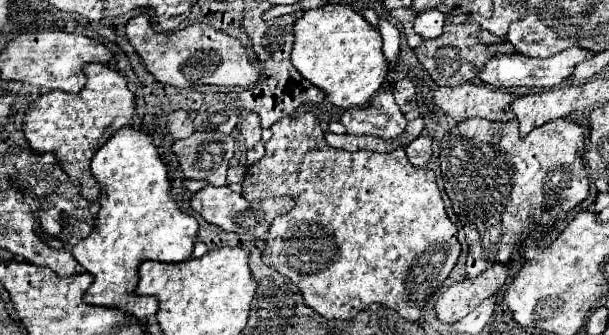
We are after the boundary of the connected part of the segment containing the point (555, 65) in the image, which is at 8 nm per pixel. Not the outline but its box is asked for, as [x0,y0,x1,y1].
[479,46,591,88]

